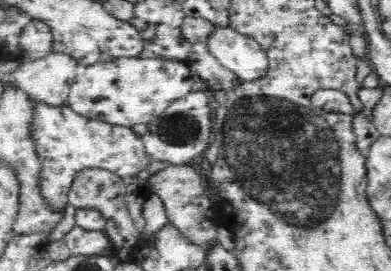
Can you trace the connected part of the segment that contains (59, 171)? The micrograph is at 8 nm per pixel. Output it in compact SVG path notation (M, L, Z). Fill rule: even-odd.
M41 101L32 102L34 117L30 131L36 154L42 164L40 190L54 210L64 210L65 205L69 203L69 191L78 171L99 167L123 178L137 176L150 165L150 158L145 154L143 138L136 135L132 126L112 125L78 115L67 104L48 105Z

